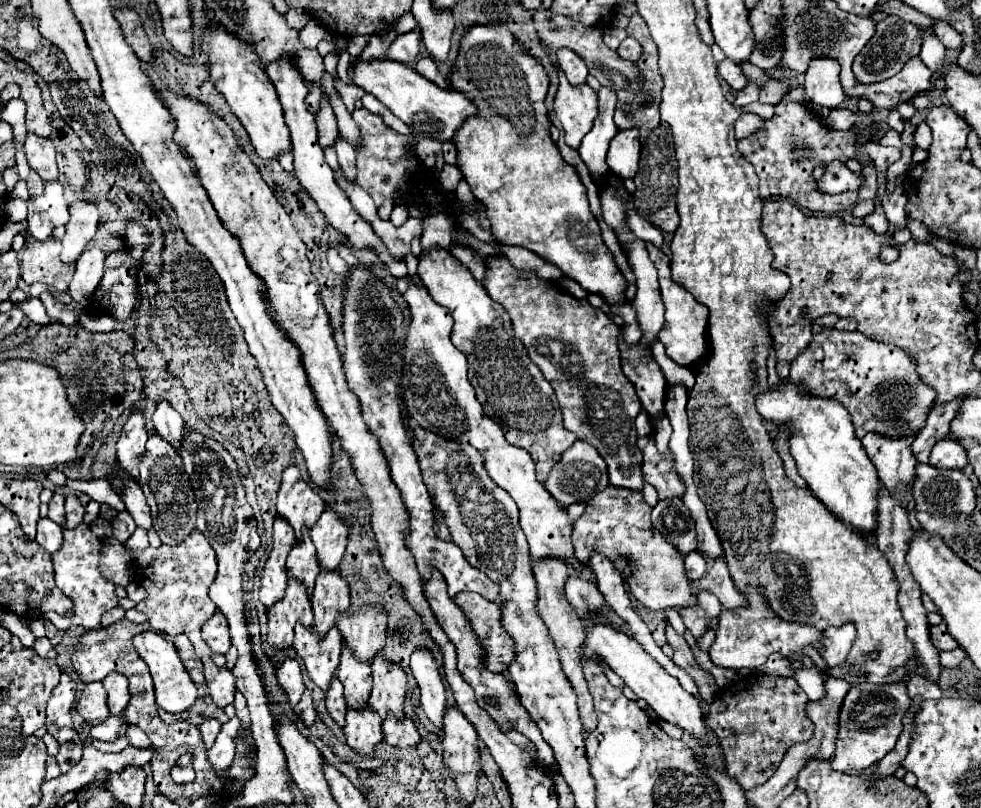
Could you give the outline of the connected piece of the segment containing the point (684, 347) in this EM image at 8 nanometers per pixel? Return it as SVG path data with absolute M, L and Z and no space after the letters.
M646 244L646 250L648 250L650 260L654 262L654 266L658 270L660 296L662 296L662 302L664 302L664 326L658 332L658 340L664 344L670 360L674 360L680 366L690 366L690 364L702 360L708 352L708 340L706 340L708 308L704 308L700 302L696 302L694 296L690 292L686 292L684 286L676 284L670 278L670 260L660 248L656 248L654 244Z

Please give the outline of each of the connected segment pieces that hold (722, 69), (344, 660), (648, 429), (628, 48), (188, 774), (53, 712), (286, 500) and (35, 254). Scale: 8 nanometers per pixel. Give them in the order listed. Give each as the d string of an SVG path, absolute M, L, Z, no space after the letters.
M722 60L718 64L718 74L734 88L734 90L742 90L746 86L746 76L742 72L742 68L738 64L732 64L732 60Z
M342 648L340 668L338 668L338 680L344 686L344 698L348 708L364 708L370 698L372 688L372 676L370 676L370 664L358 662L348 648Z
M642 410L636 418L636 428L638 428L638 436L646 436L646 434L652 434L652 422L650 422L650 416L646 410Z
M626 38L626 40L618 46L618 50L616 50L616 54L618 54L622 60L630 60L630 62L636 62L636 60L640 58L640 52L642 52L640 44L636 44L636 40L632 40L632 38Z
M184 754L178 758L176 766L172 768L172 780L176 784L190 784L194 780L194 768L192 768L192 756Z
M62 674L60 684L54 688L50 700L48 700L48 720L46 726L48 728L72 728L72 718L70 718L70 710L72 710L72 702L74 702L74 692L76 692L76 682L72 682L72 678L68 674Z
M296 466L286 468L284 480L278 492L278 516L288 520L296 532L296 540L302 540L302 528L312 528L326 504L320 496L302 480L302 474Z
M28 232L22 234L26 238L26 250L22 254L22 280L26 284L42 282L64 292L72 280L74 266L64 266L60 260L60 240L50 236L40 242Z

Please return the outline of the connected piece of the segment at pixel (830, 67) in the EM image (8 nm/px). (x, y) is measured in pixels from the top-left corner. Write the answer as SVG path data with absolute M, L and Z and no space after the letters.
M812 58L806 70L804 90L810 102L824 108L838 108L844 102L844 90L840 86L840 64L830 58Z

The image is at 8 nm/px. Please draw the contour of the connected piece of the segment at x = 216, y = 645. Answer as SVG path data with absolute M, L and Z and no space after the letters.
M216 612L202 628L202 636L204 640L208 642L208 646L214 650L214 652L220 652L220 654L226 654L230 650L230 634L228 634L228 622L224 618L224 614Z

